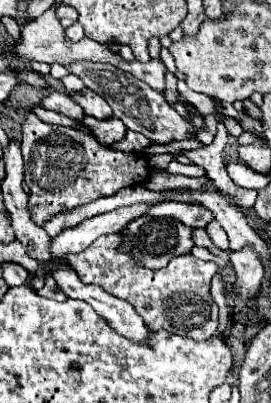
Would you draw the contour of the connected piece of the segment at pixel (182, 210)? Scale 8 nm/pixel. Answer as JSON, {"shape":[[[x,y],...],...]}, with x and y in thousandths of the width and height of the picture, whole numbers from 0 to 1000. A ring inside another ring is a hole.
{"shape":[[[620,499],[620,504],[583,504],[561,514],[561,524],[546,524],[546,533],[576,533],[576,538],[649,538],[664,543],[679,558],[723,568],[723,563],[760,563],[790,533],[775,524],[760,524],[753,514],[708,509],[708,504],[657,504],[657,499]]]}

